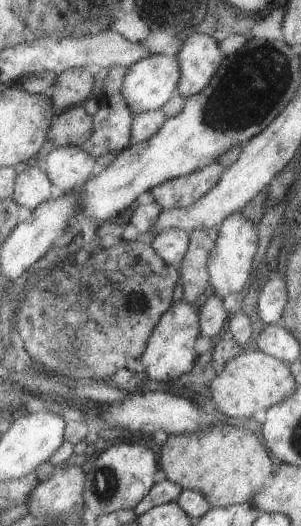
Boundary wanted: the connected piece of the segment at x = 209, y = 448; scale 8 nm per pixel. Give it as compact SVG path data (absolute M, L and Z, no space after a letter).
M218 425L200 433L169 434L161 445L159 468L164 470L168 480L180 485L183 490L199 491L205 495L212 508L225 508L244 502L252 502L253 495L271 482L274 463L264 445L260 443L255 430L236 433L240 427Z

